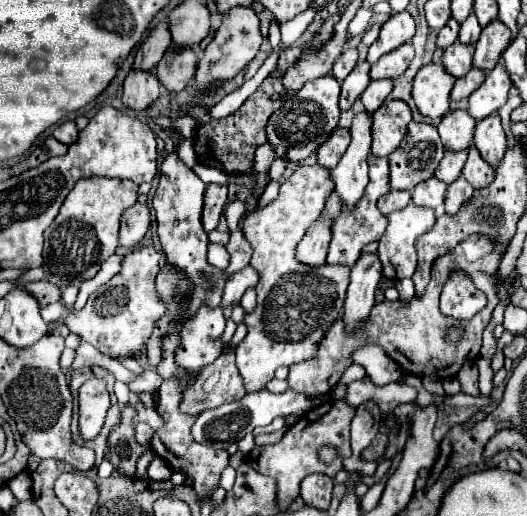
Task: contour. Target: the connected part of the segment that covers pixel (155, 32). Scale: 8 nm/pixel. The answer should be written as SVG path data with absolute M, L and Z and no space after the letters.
M159 22L151 30L147 40L137 48L135 68L141 68L141 70L155 68L155 64L161 60L163 52L169 48L169 42L171 42L171 34L167 28L167 22Z

